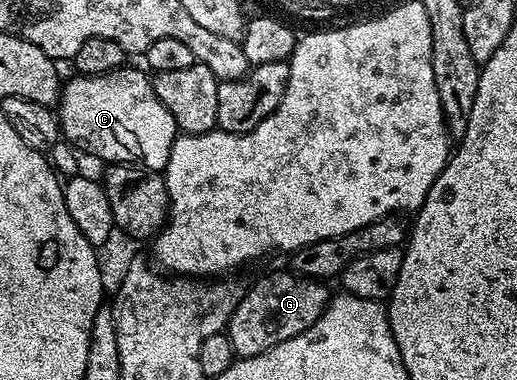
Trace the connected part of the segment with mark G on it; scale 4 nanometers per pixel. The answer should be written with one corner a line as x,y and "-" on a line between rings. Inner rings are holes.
292,271
269,273
241,294
241,301
229,316
227,332
231,347
238,358
254,357
272,345
283,343
307,331
329,306
331,293
322,282
311,277
299,277

